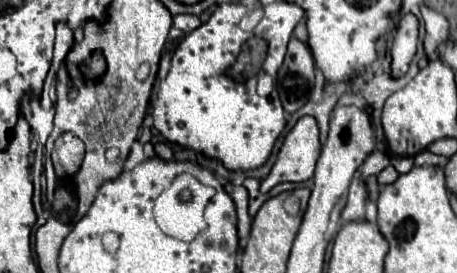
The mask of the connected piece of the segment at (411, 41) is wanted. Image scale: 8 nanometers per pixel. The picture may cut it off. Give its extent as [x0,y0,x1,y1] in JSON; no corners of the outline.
[392,16,418,78]

